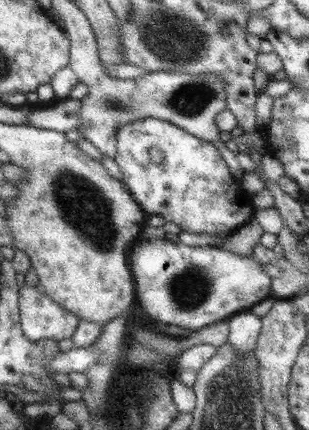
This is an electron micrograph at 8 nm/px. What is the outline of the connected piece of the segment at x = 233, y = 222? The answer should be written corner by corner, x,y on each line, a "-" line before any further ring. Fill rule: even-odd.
146,117
123,124
117,130
117,153
114,160
124,173
122,182
148,216
153,214
163,216
167,221
178,224
182,231
216,234
228,238
255,216
253,197
247,196
241,187
241,180
232,176
229,165
223,159
218,147
210,141
188,134
171,122
-
150,148
158,148
162,151
164,159
160,163
150,159

